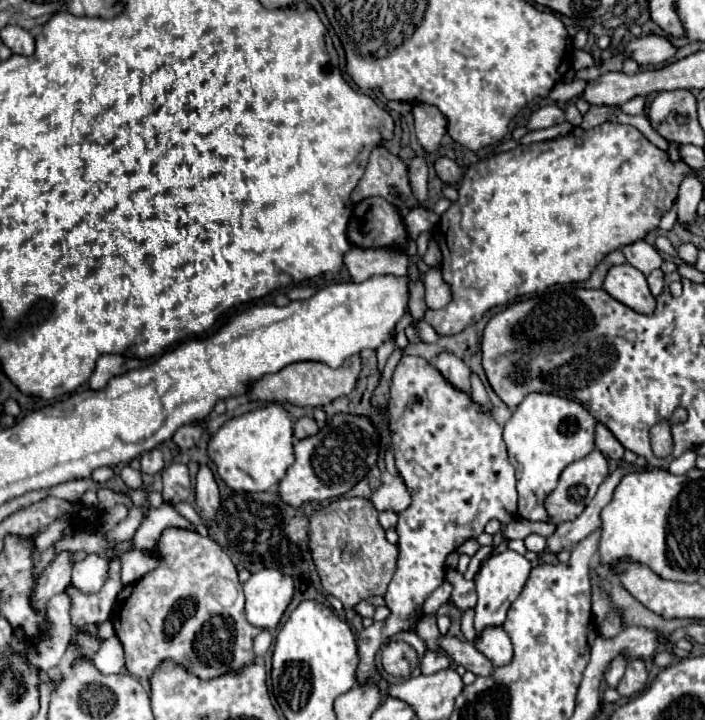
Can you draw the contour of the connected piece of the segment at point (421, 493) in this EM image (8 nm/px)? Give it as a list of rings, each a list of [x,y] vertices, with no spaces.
[[[404,355],[398,361],[390,383],[390,425],[392,425],[392,449],[396,457],[396,467],[412,495],[412,505],[398,515],[398,525],[396,525],[396,531],[400,535],[398,569],[384,595],[392,615],[382,623],[374,623],[372,627],[362,629],[356,639],[358,685],[370,683],[376,677],[374,657],[388,637],[392,637],[398,631],[414,631],[418,623],[414,611],[434,589],[438,589],[444,583],[444,573],[446,573],[444,561],[448,553],[456,551],[456,547],[462,545],[466,539],[476,539],[484,531],[484,525],[490,519],[498,519],[500,523],[506,525],[518,517],[518,493],[514,481],[514,467],[510,465],[506,455],[506,445],[502,441],[502,427],[494,421],[492,413],[480,413],[478,405],[468,395],[462,395],[462,391],[454,391],[454,387],[450,387],[446,379],[442,379],[442,375],[438,375],[438,371],[430,363],[426,363],[426,359]]]

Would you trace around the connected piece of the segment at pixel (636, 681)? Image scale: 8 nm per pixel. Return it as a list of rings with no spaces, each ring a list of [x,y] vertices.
[[[632,659],[626,665],[626,675],[622,677],[622,683],[618,685],[618,693],[622,697],[632,697],[638,691],[642,691],[648,683],[648,669],[642,659]]]

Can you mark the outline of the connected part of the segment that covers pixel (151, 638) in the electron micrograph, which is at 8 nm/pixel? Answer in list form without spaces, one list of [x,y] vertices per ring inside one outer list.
[[[176,527],[166,529],[160,535],[154,557],[158,559],[158,567],[148,571],[140,581],[126,585],[112,611],[112,623],[120,643],[124,645],[128,671],[140,679],[150,679],[158,665],[170,659],[184,667],[190,675],[214,679],[254,663],[256,657],[252,651],[252,639],[258,635],[258,629],[246,623],[242,585],[230,557],[210,537]]]

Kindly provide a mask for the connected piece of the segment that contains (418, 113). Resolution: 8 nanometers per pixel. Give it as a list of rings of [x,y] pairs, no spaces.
[[[414,105],[412,115],[420,145],[426,149],[426,153],[432,153],[446,133],[446,117],[432,105]]]

